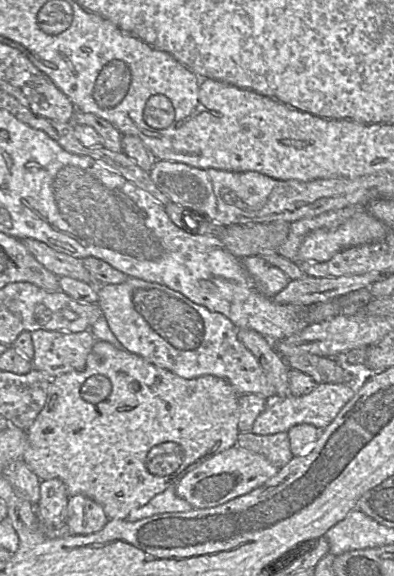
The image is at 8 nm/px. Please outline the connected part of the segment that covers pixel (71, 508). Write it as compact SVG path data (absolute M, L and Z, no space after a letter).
M85 495L70 496L67 506L66 527L73 535L99 532L109 518L102 506Z

